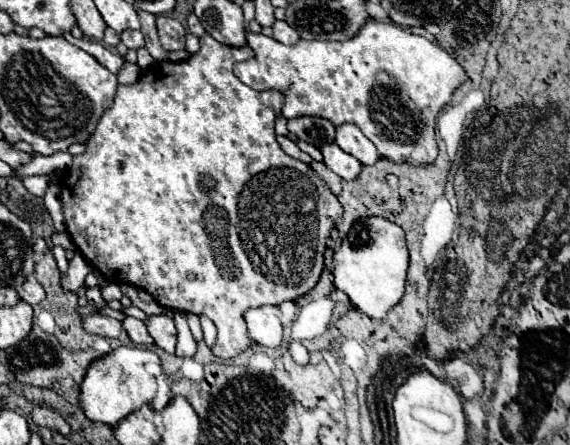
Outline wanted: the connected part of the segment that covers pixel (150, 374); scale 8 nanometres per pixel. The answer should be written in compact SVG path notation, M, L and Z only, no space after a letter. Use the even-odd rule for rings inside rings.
M120 346L108 356L96 360L80 388L80 400L86 416L94 422L104 422L116 426L130 412L138 410L142 404L148 404L156 396L156 370L162 368L162 362L156 352L136 346Z

